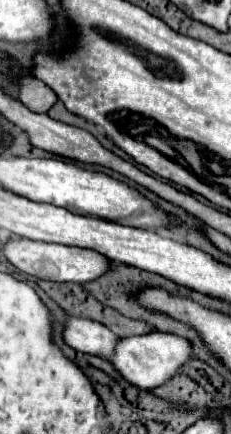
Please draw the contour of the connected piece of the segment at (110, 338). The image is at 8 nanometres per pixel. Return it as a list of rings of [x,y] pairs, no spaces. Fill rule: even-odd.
[[[69,318],[63,328],[63,340],[77,352],[109,358],[115,350],[115,344],[119,342],[119,336],[99,322],[87,318]]]

